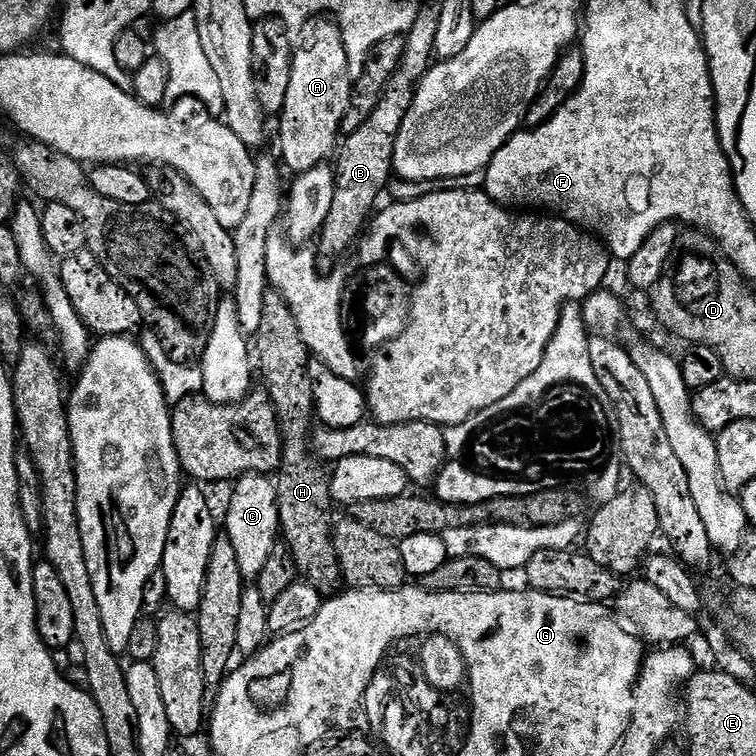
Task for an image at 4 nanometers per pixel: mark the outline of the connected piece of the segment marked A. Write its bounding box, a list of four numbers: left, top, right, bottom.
[278,18,354,175]

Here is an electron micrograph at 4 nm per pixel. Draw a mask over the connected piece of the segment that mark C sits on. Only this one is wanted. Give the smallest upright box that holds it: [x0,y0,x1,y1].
[224,473,280,582]

